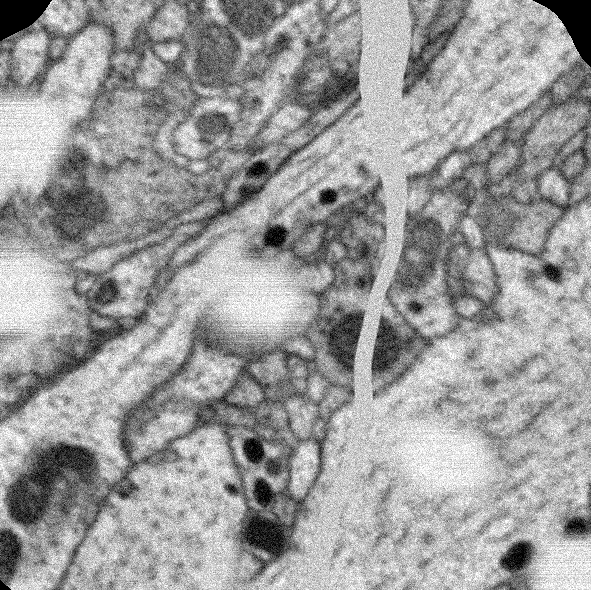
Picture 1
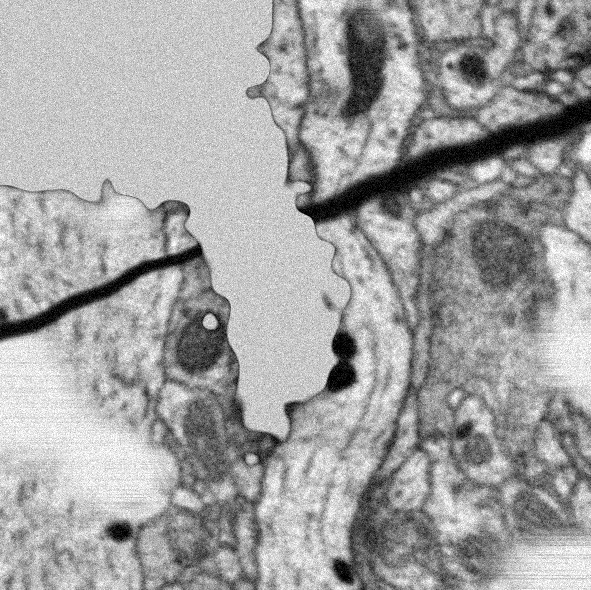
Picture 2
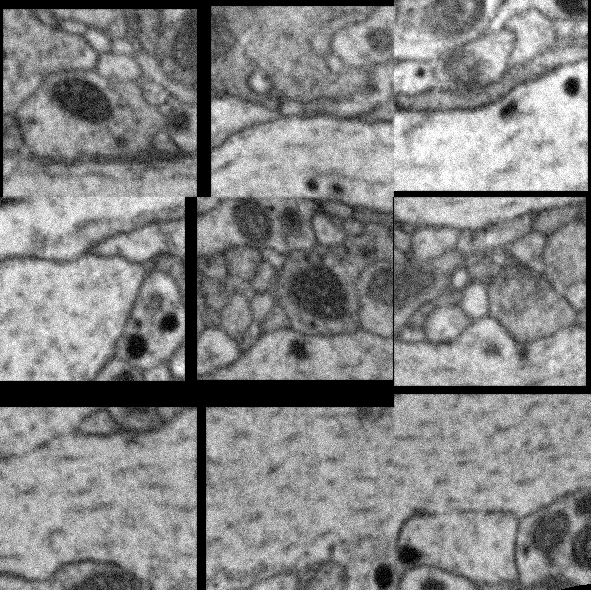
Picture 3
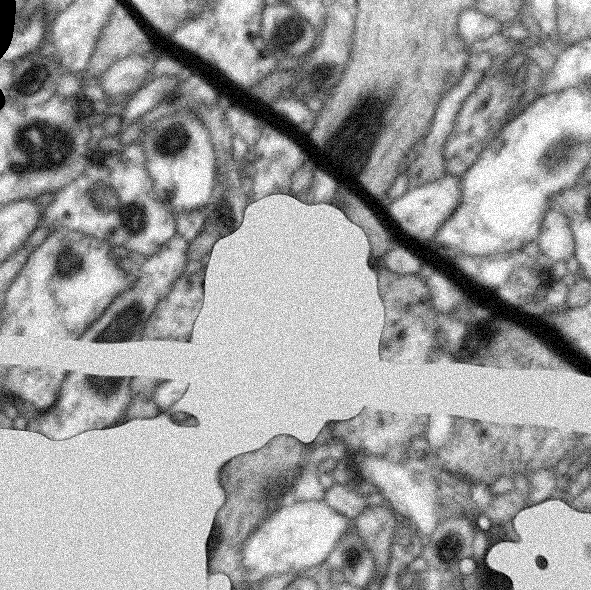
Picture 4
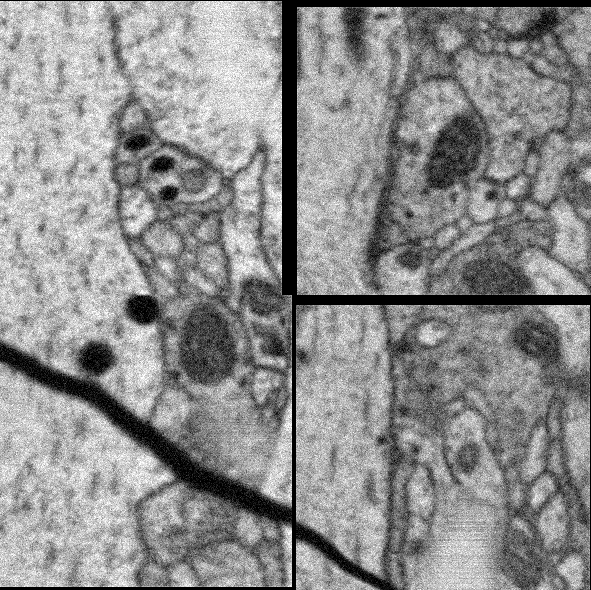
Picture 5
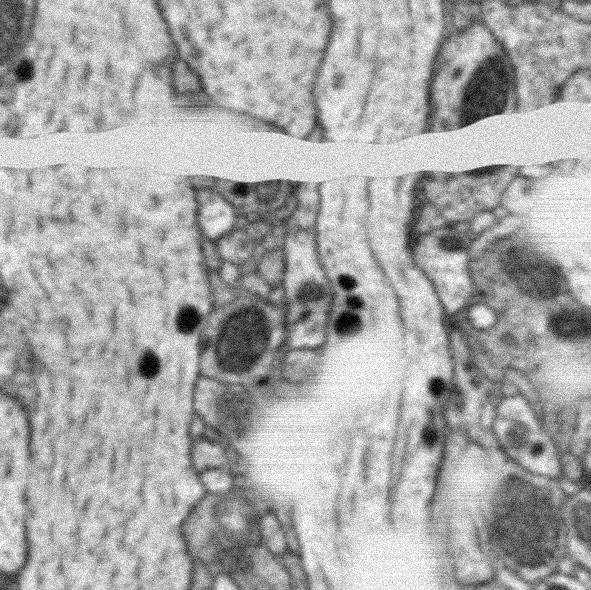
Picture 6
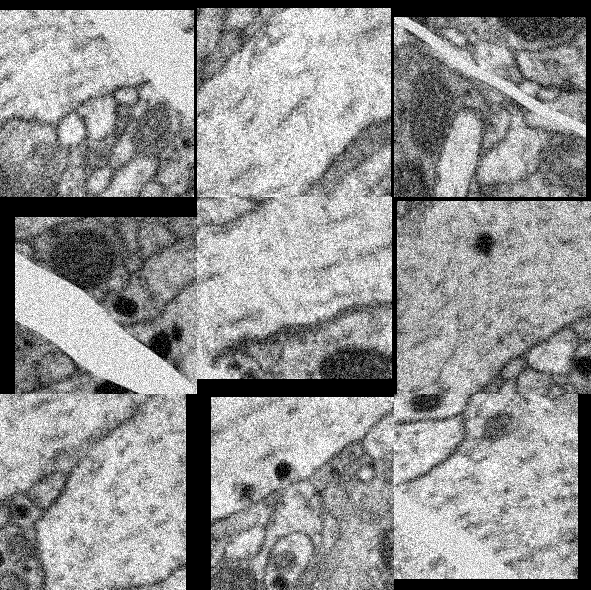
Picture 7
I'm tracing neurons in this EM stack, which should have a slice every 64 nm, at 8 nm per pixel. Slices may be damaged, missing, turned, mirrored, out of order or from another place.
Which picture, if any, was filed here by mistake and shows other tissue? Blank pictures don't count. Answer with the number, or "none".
4

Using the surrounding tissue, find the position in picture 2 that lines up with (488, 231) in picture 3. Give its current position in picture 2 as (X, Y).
(245, 521)

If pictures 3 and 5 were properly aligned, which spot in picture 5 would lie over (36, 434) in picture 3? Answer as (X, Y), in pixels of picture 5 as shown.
(134, 68)

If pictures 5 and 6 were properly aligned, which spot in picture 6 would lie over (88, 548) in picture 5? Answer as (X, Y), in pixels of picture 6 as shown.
(147, 578)

